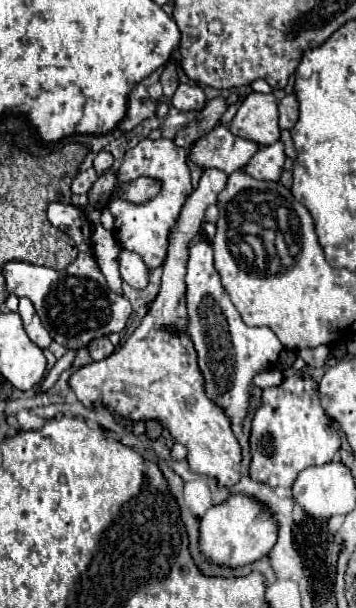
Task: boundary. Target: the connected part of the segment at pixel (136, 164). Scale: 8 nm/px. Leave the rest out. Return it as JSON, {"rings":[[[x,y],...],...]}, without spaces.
{"rings":[[[144,139],[124,155],[122,167],[118,169],[118,175],[116,175],[118,177],[118,189],[122,185],[126,185],[128,181],[134,181],[138,177],[150,177],[150,179],[160,181],[158,195],[146,203],[140,203],[140,205],[130,203],[130,201],[122,199],[118,195],[118,191],[114,193],[114,197],[108,203],[108,209],[114,215],[114,237],[116,237],[116,241],[124,249],[138,253],[150,269],[156,269],[164,263],[170,227],[176,223],[184,201],[192,193],[186,157],[188,157],[188,153],[180,147],[176,147],[170,139],[158,139],[158,141]]]}

